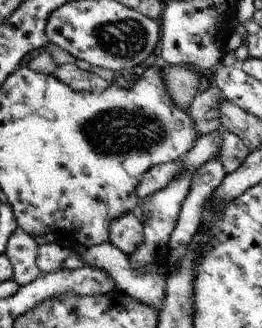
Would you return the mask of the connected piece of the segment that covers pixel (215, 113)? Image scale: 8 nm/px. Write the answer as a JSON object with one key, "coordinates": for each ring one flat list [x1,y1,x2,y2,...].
{"coordinates":[[214,86,192,100,190,107,186,110,195,127,198,135,206,135,213,131,220,130,221,123,218,102,224,99,221,91]]}

